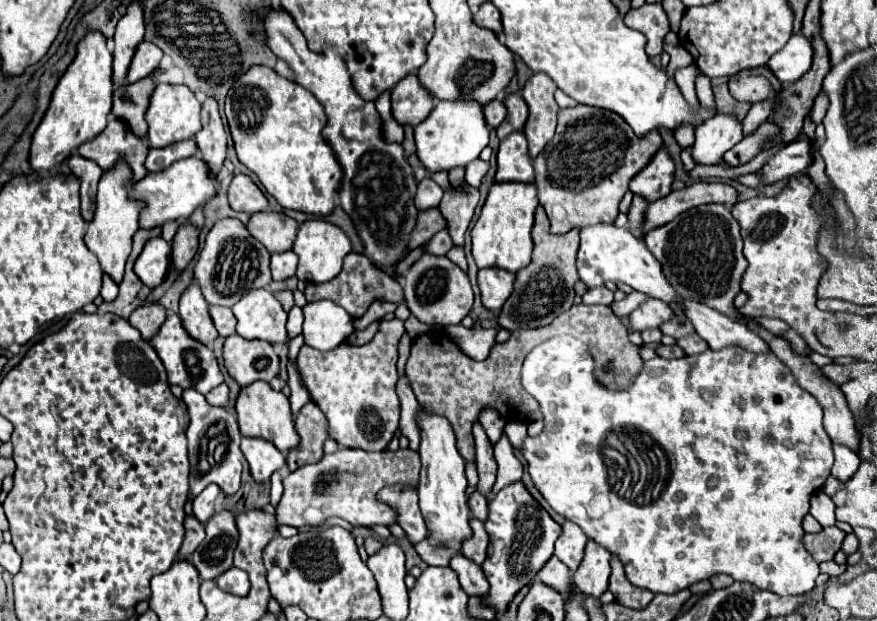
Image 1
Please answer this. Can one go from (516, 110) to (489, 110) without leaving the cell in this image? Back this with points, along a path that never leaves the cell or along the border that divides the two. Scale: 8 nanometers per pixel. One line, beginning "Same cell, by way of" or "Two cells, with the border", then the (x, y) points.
Two cells, with the border (497, 129), (501, 125), (501, 122), (505, 120), (507, 115), (507, 108), (505, 108), (505, 105), (503, 104), (501, 98)

